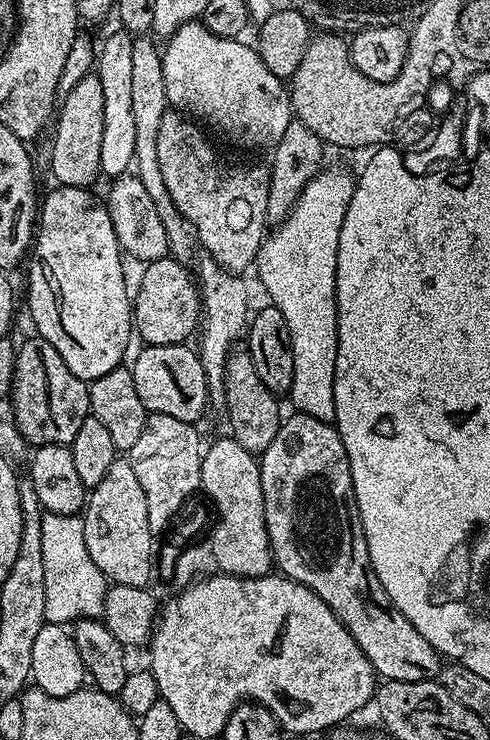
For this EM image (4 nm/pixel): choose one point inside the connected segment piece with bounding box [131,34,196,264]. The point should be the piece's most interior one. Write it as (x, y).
(149, 102)

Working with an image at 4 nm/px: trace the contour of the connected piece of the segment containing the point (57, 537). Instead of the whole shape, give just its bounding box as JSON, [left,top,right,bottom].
[42,513,108,626]

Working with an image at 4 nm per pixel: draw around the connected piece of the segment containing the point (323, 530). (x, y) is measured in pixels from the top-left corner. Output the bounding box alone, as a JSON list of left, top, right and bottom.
[259,412,442,682]

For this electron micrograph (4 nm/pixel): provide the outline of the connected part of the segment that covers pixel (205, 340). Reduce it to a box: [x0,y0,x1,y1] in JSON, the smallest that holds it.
[198,254,250,410]

